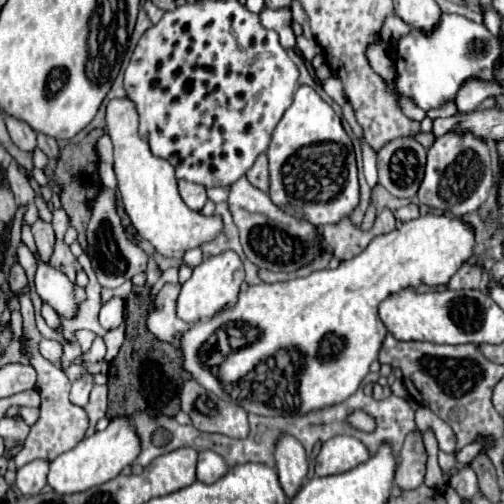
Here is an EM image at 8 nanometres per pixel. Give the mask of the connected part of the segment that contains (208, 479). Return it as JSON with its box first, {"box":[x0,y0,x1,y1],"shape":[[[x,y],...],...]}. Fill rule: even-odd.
{"box":[196,450,228,484],"shape":[[[204,450],[198,454],[198,466],[196,466],[196,480],[204,482],[204,484],[212,484],[216,482],[220,476],[224,476],[228,472],[228,466],[224,464],[224,460],[212,452],[212,450]]]}

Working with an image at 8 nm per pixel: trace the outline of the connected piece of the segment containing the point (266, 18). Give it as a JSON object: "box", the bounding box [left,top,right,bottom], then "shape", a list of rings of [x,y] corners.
{"box":[260,8,296,48],"shape":[[[264,8],[260,12],[260,22],[264,28],[268,30],[274,30],[278,36],[280,36],[280,44],[284,48],[294,48],[296,46],[296,38],[292,34],[292,28],[290,28],[290,22],[292,22],[292,14],[290,10],[268,10]]]}

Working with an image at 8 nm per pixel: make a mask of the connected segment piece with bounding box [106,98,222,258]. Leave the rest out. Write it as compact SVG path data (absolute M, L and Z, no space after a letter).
M130 98L110 100L106 108L106 124L114 144L114 172L124 210L138 234L164 258L182 258L186 250L212 240L222 230L222 220L218 216L202 216L182 202L172 164L164 158L156 158L150 152L148 140L138 132L136 104Z

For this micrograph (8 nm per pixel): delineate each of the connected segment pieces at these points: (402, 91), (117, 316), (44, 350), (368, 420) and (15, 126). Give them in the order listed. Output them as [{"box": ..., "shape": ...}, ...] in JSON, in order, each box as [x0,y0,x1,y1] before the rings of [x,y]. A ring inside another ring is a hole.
[{"box":[386,12,500,112],"shape":[[[442,12],[438,24],[430,30],[412,28],[394,44],[396,78],[386,82],[388,92],[396,98],[412,98],[424,112],[440,108],[456,100],[456,94],[472,74],[480,74],[484,82],[496,82],[496,62],[500,62],[500,40],[488,32],[484,24],[476,24],[460,14]],[[476,46],[482,50],[478,52]]]},{"box":[100,298,124,330],"shape":[[[112,298],[108,304],[102,306],[100,310],[100,324],[102,328],[110,330],[122,324],[122,310],[124,310],[124,300],[120,298]]]},{"box":[38,340,62,364],"shape":[[[42,340],[40,344],[38,344],[38,350],[40,350],[40,354],[46,358],[46,360],[50,360],[52,364],[60,364],[60,356],[62,356],[62,348],[60,348],[60,344],[56,342],[56,340]]]},{"box":[348,410,376,430],"shape":[[[354,410],[352,414],[348,414],[348,424],[356,430],[376,430],[376,420],[370,414],[364,414],[362,410]]]},{"box":[4,116,36,156],"shape":[[[4,116],[4,120],[6,120],[6,128],[8,128],[8,134],[10,134],[12,142],[22,152],[28,152],[30,156],[34,156],[34,150],[36,150],[36,132],[26,122],[20,122],[16,118]]]}]

